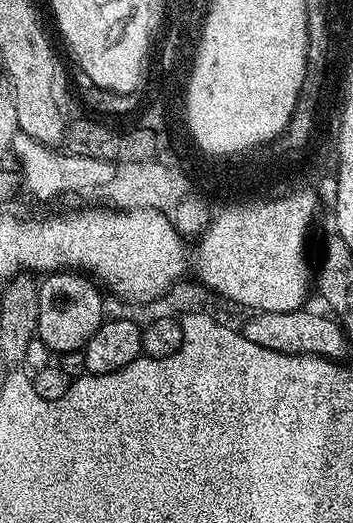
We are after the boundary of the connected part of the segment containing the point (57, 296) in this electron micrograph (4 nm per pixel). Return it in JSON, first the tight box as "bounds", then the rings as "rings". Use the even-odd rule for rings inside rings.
{"bounds":[37,271,102,355],"rings":[[[59,271],[41,278],[38,286],[39,321],[37,340],[43,341],[54,355],[85,349],[88,339],[96,335],[102,325],[102,293],[85,274]],[[102,292],[102,293],[101,293]]]}

